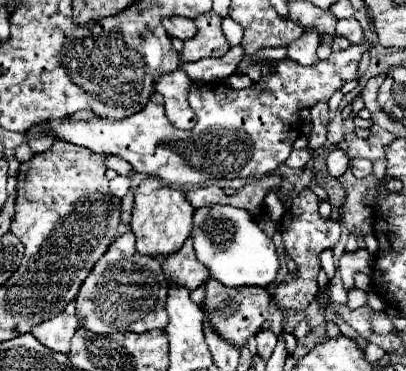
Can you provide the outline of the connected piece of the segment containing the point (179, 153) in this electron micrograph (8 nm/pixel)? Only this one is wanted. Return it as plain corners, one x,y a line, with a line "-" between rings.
368,41
360,45
350,45
346,51
332,53
326,61
316,61
314,65
298,65
292,59
282,59
276,63
276,69
270,75
264,75
254,87
250,89
232,89
224,83
192,83
188,101
194,107
198,117
194,129
178,129
174,127
168,117
164,115
164,99
160,93
152,95
146,103
144,111
128,117
128,119
88,119
88,121
68,121
68,119
54,119
48,121
50,133
56,139
64,139
82,147
88,147
94,153
112,153
126,159
134,171
144,173
148,177
156,177
166,185
172,187
188,187
200,185
210,179
246,179
246,177
260,177
270,175
280,163
284,163
292,151
292,143
296,141
296,129
300,135
300,117
298,111
304,107
312,107
318,101
328,101
334,91
338,91
346,81
356,79
358,63
362,53
370,49

